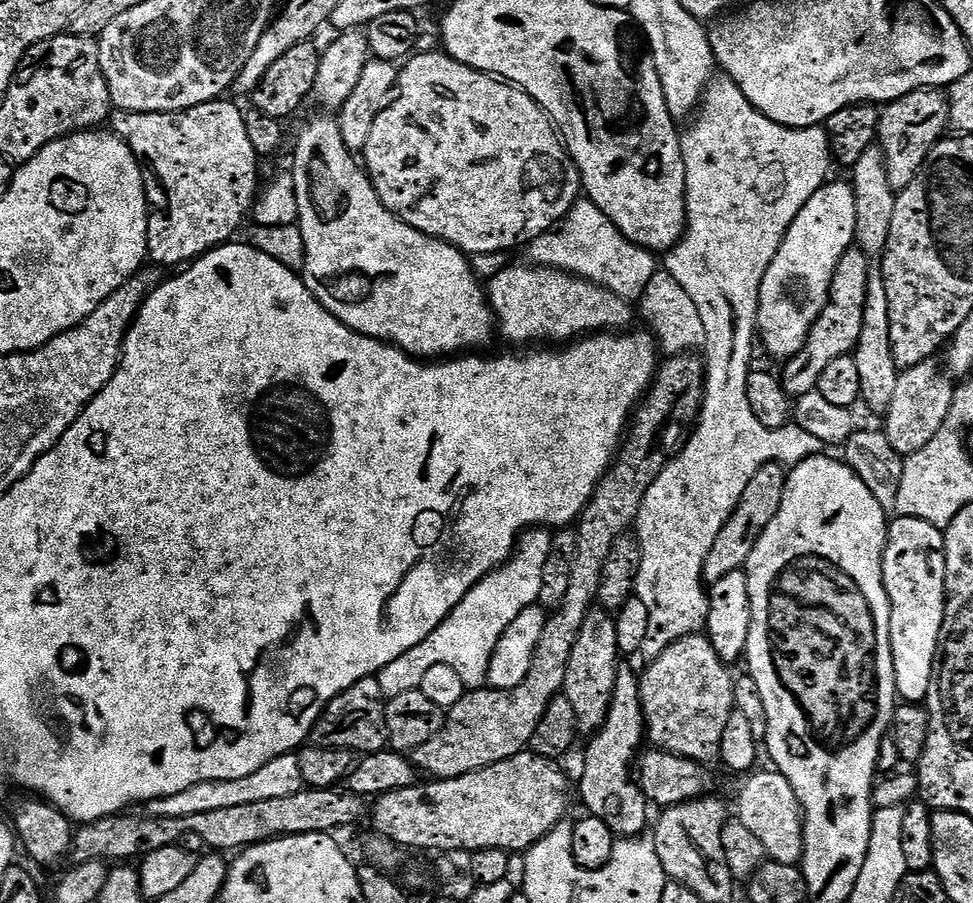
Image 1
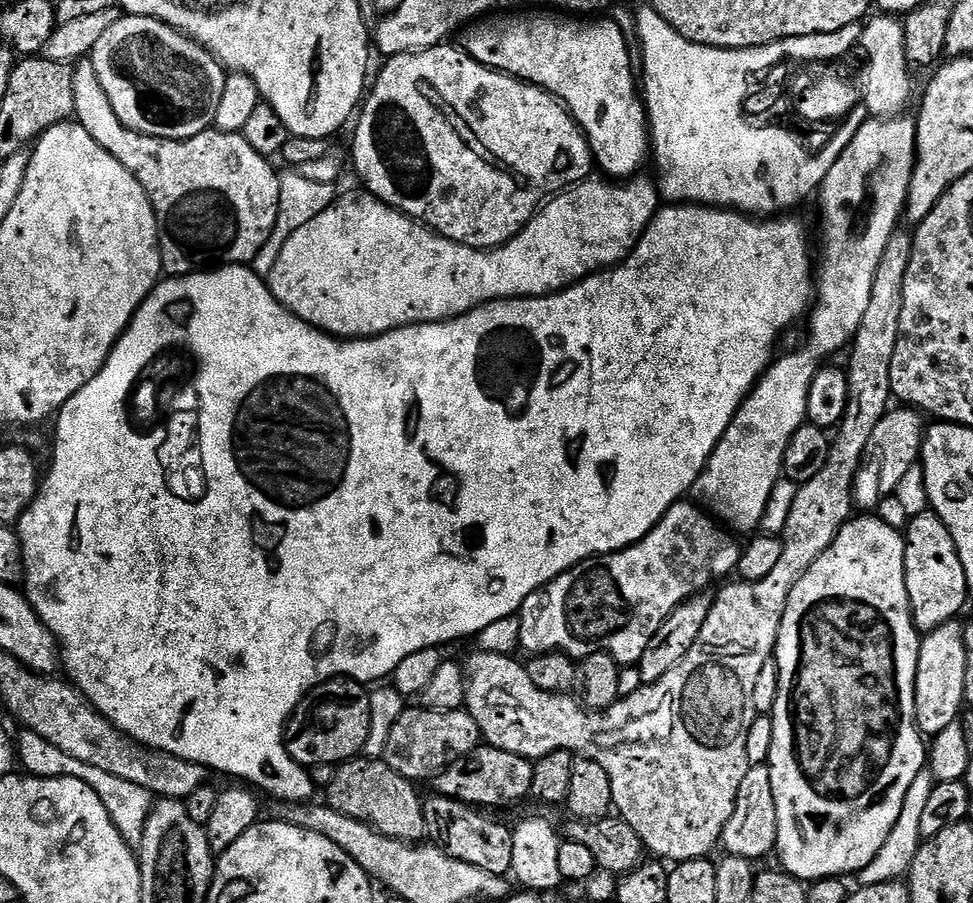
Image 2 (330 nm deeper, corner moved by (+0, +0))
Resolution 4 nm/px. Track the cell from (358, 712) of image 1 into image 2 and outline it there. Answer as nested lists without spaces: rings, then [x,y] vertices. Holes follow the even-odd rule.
[[[337,678],[327,680],[312,688],[300,699],[300,704],[284,726],[284,745],[302,765],[341,765],[345,760],[355,760],[364,751],[366,734],[370,734],[369,689],[359,680]]]

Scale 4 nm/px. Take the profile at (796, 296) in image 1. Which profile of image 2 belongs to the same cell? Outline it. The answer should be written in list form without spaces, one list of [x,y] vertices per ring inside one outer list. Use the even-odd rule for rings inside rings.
[[[901,114],[887,118],[869,118],[854,134],[854,138],[842,150],[842,154],[830,166],[823,184],[818,189],[820,196],[820,240],[824,245],[818,248],[818,275],[814,280],[814,303],[808,320],[808,345],[801,352],[773,359],[759,382],[752,387],[744,404],[734,414],[726,434],[718,442],[714,454],[706,462],[702,474],[694,482],[691,499],[707,510],[717,521],[723,522],[733,533],[752,534],[764,523],[766,506],[772,491],[782,479],[786,446],[790,438],[807,421],[806,402],[810,398],[810,382],[814,374],[825,363],[827,356],[839,348],[847,349],[852,343],[858,326],[870,303],[870,289],[874,287],[874,274],[878,262],[886,251],[890,234],[898,231],[896,224],[906,212],[910,178],[916,165],[916,122],[911,115]]]

